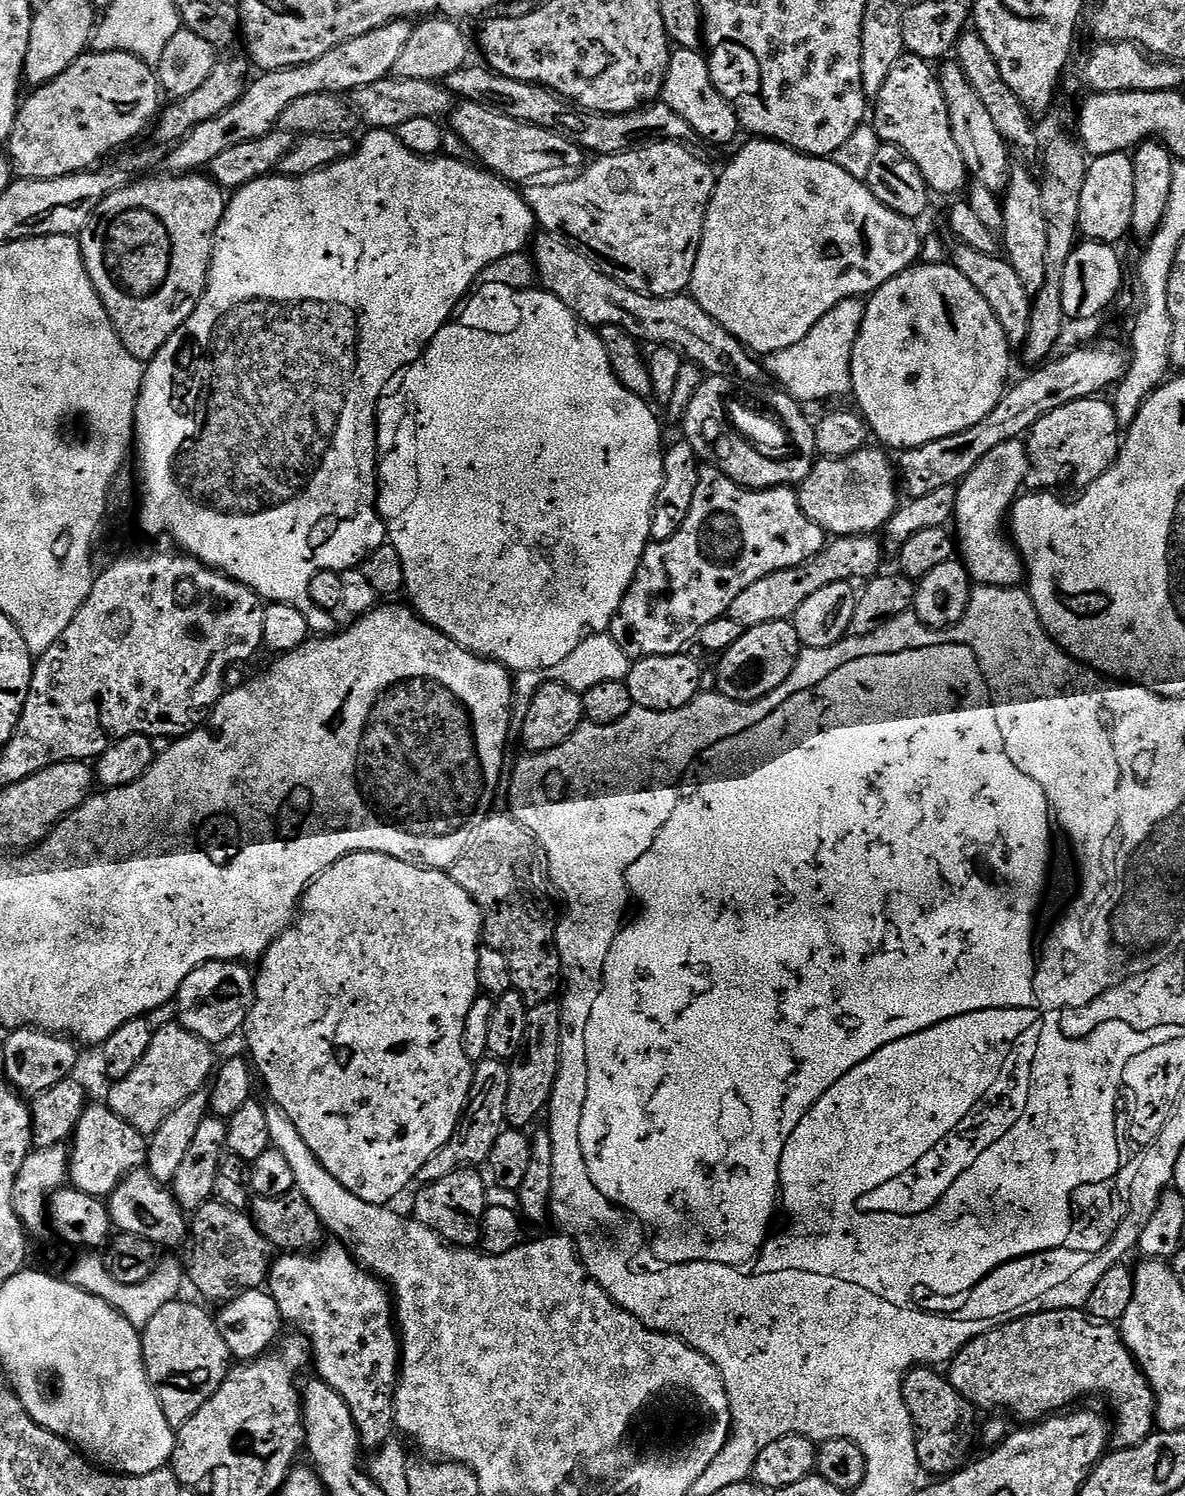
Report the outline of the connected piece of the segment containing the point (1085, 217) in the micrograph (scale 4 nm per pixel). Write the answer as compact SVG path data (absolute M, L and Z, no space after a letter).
M1127 151L1098 156L1089 163L1086 182L1082 186L1082 206L1078 210L1078 218L1085 241L1116 246L1124 235L1129 235L1134 218L1134 166Z

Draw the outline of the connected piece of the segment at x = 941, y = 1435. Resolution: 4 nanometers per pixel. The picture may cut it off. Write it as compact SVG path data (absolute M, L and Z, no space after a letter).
M928 1366L913 1368L904 1377L904 1401L912 1415L921 1469L925 1473L933 1472L936 1475L933 1477L943 1478L960 1471L969 1459L968 1427L972 1424L973 1409L968 1399L958 1394L958 1390L954 1390L954 1386L936 1372L939 1371Z

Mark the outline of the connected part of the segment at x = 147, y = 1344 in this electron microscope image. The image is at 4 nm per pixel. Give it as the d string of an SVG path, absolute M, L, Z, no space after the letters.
M184 1298L172 1300L142 1330L144 1345L144 1369L148 1381L156 1391L158 1402L166 1414L166 1418L173 1426L185 1424L187 1420L202 1407L209 1398L222 1386L230 1371L230 1355L226 1342L223 1341L217 1321L208 1317L196 1304L187 1304Z

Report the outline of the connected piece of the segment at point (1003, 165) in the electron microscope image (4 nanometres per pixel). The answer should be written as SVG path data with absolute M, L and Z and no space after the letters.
M951 63L944 69L939 69L938 79L942 94L946 98L946 110L950 118L950 130L954 134L954 142L958 142L958 150L962 150L962 158L971 177L987 186L988 190L997 194L1003 193L1008 187L1008 179L1014 167L1010 145L1002 138L1002 134L998 134L998 126L994 126L994 118L990 118L990 110L986 110L986 102L982 102L978 90L974 90L970 78L966 78L959 63Z

